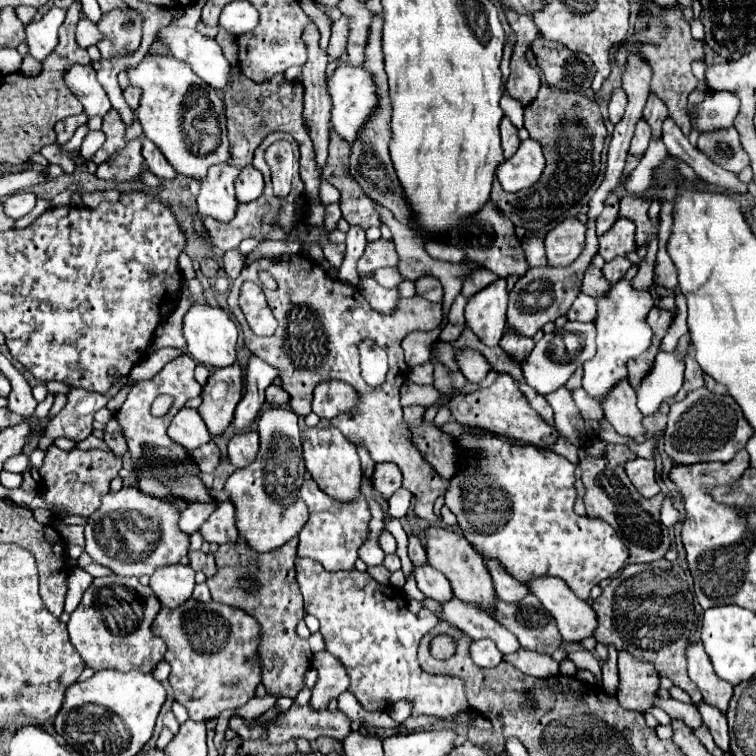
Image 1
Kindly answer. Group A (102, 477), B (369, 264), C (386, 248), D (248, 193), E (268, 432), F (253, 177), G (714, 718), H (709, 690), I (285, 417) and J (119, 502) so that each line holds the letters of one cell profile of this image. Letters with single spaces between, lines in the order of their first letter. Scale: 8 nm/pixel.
A
B C
D F
E I
G
H
J

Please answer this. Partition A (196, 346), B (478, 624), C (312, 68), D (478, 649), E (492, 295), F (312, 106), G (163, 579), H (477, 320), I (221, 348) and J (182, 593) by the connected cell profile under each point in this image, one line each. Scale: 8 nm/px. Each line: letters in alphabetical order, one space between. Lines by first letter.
A I
B
C F
D
E H
G J

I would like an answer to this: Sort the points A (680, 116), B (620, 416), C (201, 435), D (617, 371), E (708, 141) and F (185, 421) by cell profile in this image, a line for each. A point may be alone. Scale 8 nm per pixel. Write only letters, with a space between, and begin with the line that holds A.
A
B
C F
D
E

